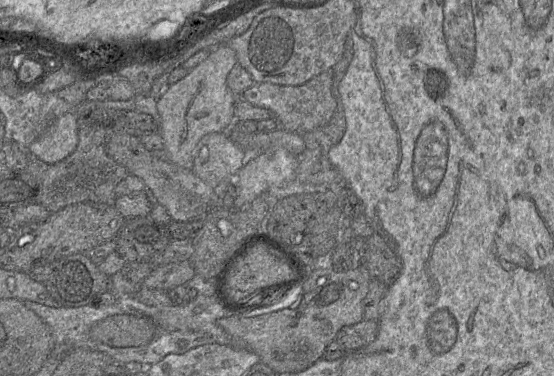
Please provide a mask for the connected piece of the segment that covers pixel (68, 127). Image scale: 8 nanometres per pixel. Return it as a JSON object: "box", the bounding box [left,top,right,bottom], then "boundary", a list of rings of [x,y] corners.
{"box":[27,112,78,163],"boundary":[[[68,112],[57,118],[27,148],[29,155],[35,155],[46,163],[55,163],[70,155],[78,144],[78,127],[75,112]]]}

